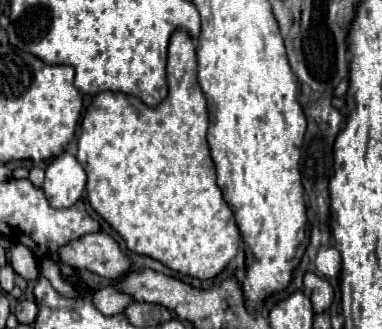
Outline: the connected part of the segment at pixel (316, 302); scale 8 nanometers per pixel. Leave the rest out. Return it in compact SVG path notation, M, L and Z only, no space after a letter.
M314 273L304 275L304 293L308 293L316 313L326 311L332 303L332 297L334 297L334 291L332 291L330 283L326 279L314 275Z

